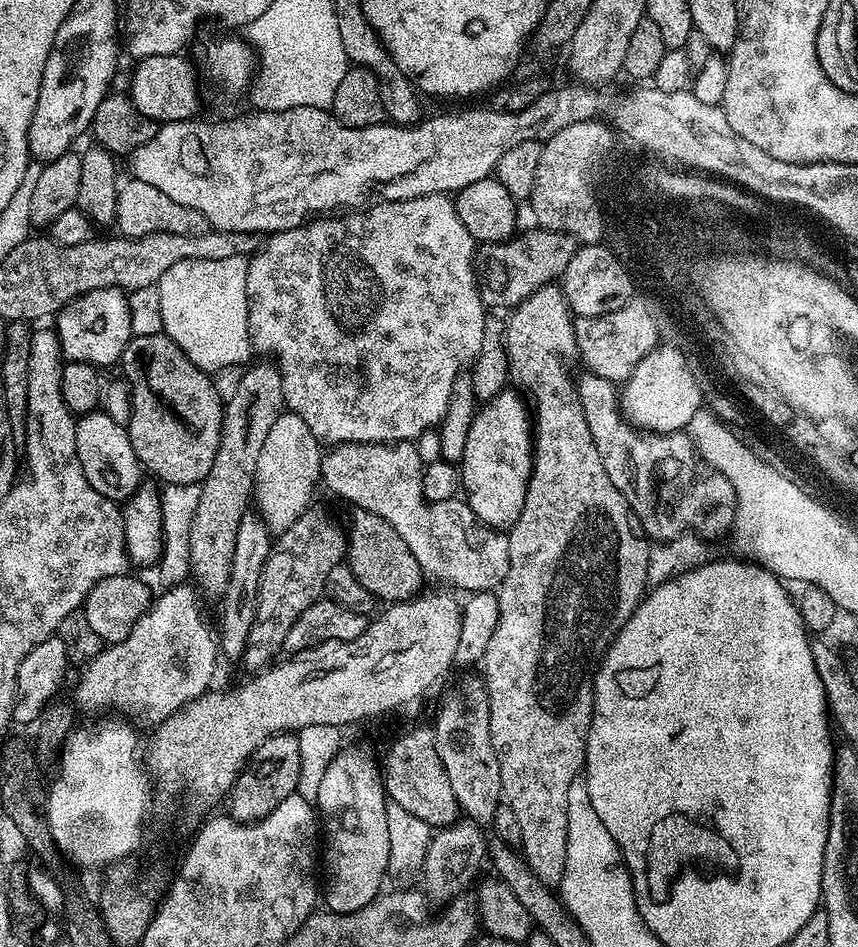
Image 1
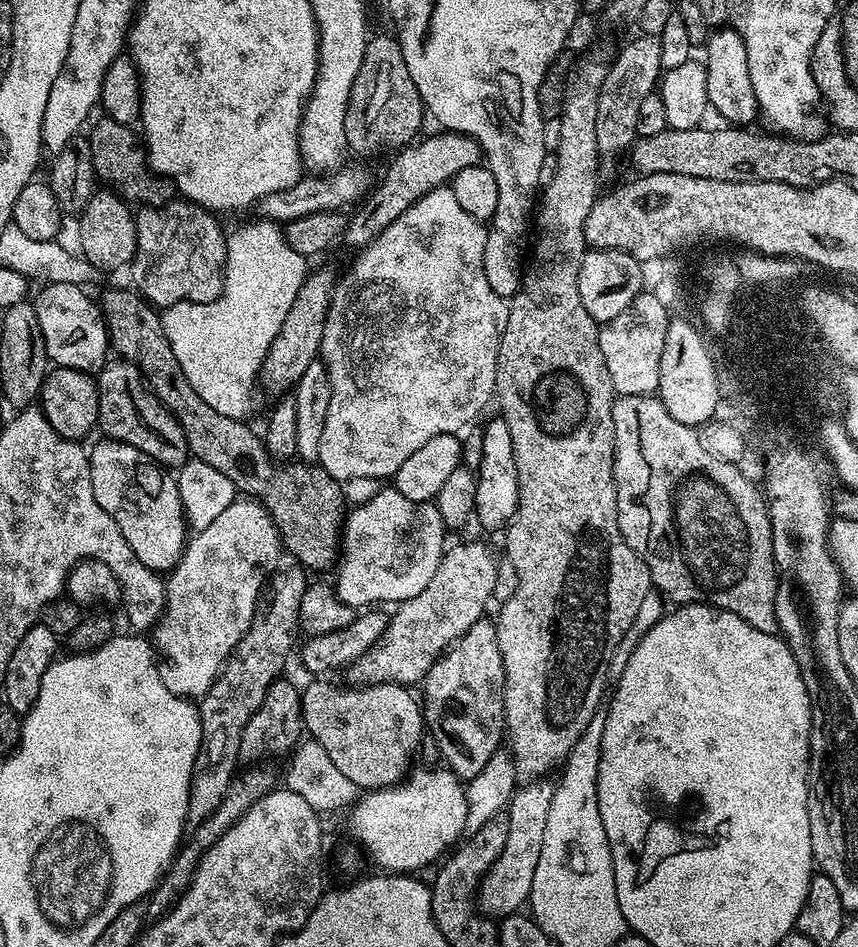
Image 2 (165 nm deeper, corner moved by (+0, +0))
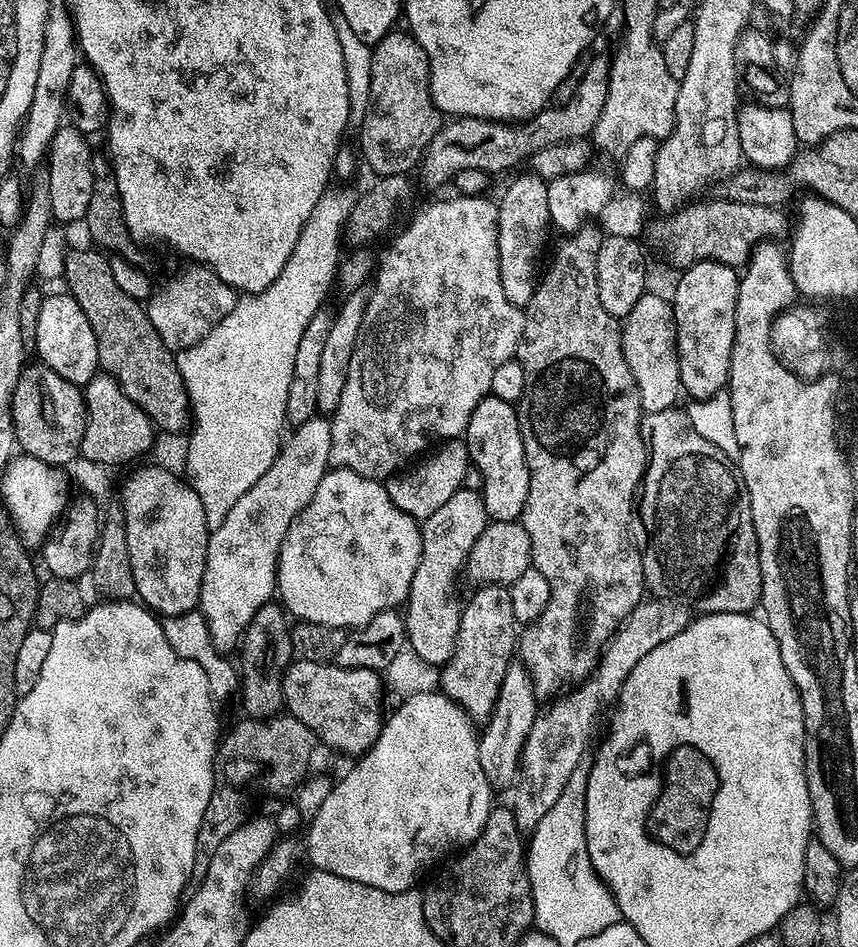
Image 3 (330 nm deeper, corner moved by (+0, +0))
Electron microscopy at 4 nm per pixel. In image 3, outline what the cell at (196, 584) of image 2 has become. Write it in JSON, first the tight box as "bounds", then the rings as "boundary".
{"bounds":[198,414,331,649],"boundary":[[[317,414],[295,425],[281,443],[270,470],[234,502],[226,518],[211,529],[202,574],[198,610],[206,618],[214,646],[235,649],[254,614],[269,603],[276,592],[276,563],[280,547],[297,512],[314,498],[318,482],[330,471],[331,419]]]}

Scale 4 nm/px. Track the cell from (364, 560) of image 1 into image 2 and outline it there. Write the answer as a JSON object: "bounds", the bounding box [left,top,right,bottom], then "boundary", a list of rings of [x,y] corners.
{"bounds":[220,445,346,570],"boundary":[[[265,445],[256,448],[256,452],[252,452],[252,448],[248,448],[248,452],[244,452],[244,448],[224,448],[220,472],[228,476],[243,495],[263,500],[285,551],[289,551],[299,565],[314,570],[333,567],[340,552],[340,531],[346,516],[343,485],[325,473],[316,474],[311,465],[298,460],[280,468],[274,464],[277,463]]]}

